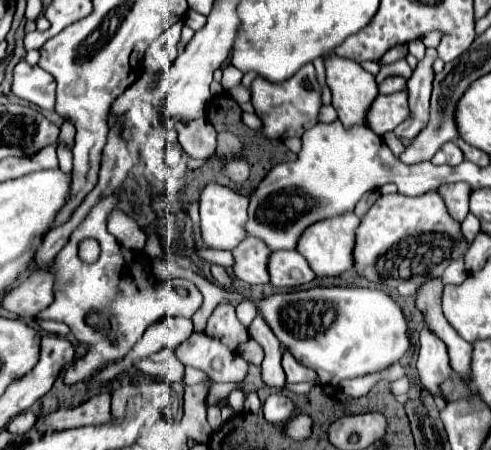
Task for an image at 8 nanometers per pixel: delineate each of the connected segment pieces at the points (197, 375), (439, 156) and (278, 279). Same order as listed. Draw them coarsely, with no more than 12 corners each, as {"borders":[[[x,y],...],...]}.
{"borders":[[[184,368],[184,384],[198,384],[208,380],[202,370]],[[446,142],[430,160],[432,164],[458,166],[464,160],[454,142]],[[296,250],[268,256],[270,284],[294,288],[316,276]]]}

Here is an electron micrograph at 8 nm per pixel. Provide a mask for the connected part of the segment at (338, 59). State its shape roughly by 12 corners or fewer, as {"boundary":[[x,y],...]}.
{"boundary":[[324,56],[344,126],[364,124],[378,88],[356,60]]}

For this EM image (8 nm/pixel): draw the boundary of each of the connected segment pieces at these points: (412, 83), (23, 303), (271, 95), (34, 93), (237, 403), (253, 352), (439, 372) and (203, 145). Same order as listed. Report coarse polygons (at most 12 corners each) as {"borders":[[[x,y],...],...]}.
{"borders":[[[426,56],[406,82],[410,116],[394,130],[416,138],[430,118],[432,62]],[[38,270],[2,298],[2,308],[34,318],[52,304],[52,272]],[[312,62],[284,82],[256,76],[252,104],[264,136],[286,140],[316,124]],[[24,60],[14,68],[14,96],[52,110],[56,80]],[[236,389],[226,398],[226,405],[238,414],[244,410],[246,397]],[[244,342],[236,352],[254,366],[264,360],[264,350],[256,342]],[[430,330],[420,332],[416,362],[422,386],[444,398],[452,376],[448,352]],[[205,119],[176,122],[178,142],[192,158],[216,152],[216,130]]]}

